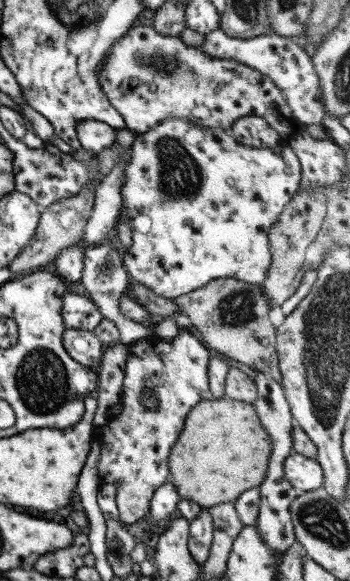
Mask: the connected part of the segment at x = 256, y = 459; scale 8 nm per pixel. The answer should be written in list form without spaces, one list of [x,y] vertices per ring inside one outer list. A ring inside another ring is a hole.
[[[210,398],[196,402],[186,416],[176,445],[168,453],[168,473],[180,499],[194,501],[201,509],[235,501],[244,489],[257,488],[266,473],[268,451],[266,431],[258,425],[253,404],[244,401]]]

